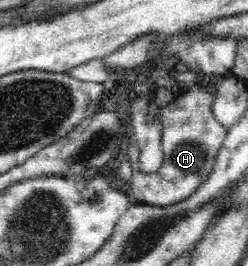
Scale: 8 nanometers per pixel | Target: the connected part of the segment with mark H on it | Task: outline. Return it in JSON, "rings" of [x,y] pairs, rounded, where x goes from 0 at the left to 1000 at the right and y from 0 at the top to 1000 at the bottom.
{"rings":[[[806,316],[762,331],[649,410],[657,624],[629,647],[581,654],[556,620],[556,549],[520,545],[516,605],[536,643],[524,692],[532,741],[556,763],[669,778],[758,748],[847,658],[867,590],[915,515],[915,489],[879,462],[851,414],[859,346]]]}

